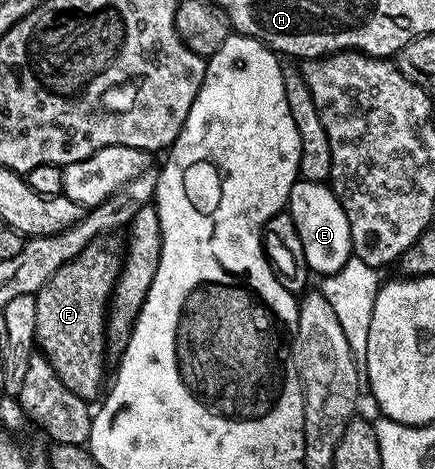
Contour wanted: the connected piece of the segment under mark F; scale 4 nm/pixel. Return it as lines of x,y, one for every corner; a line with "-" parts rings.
116,235
94,238
70,263
58,267
52,278
34,294
38,307
36,343
39,352
44,354
50,367
58,371
58,379
62,379
74,395
89,403
101,396
106,385
106,312
126,248
125,242
118,238

